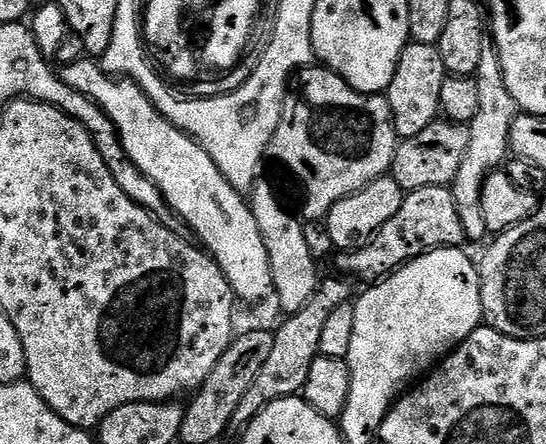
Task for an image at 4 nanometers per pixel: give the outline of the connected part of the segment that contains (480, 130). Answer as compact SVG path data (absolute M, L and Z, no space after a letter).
M483 63L479 67L477 79L481 90L481 106L477 110L477 118L473 118L469 125L469 150L465 150L465 158L461 158L461 166L457 169L457 178L449 186L453 202L457 202L461 230L468 241L488 239L484 208L481 207L481 190L485 178L489 178L491 172L502 169L508 159L511 152L511 127L517 115L515 103L505 86L505 78L499 63Z

